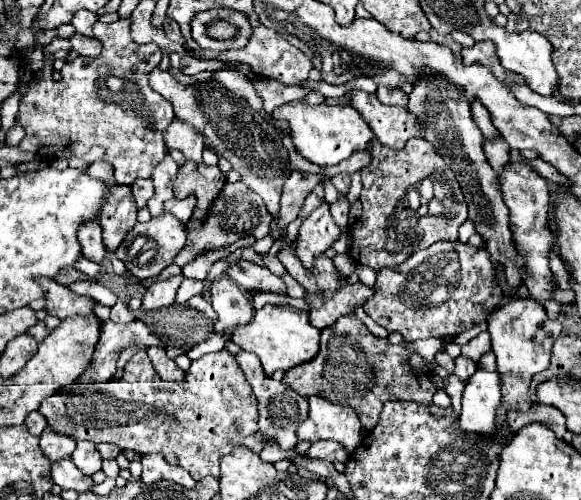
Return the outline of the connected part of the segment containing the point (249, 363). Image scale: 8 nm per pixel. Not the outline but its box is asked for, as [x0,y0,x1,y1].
[236,351,308,451]

